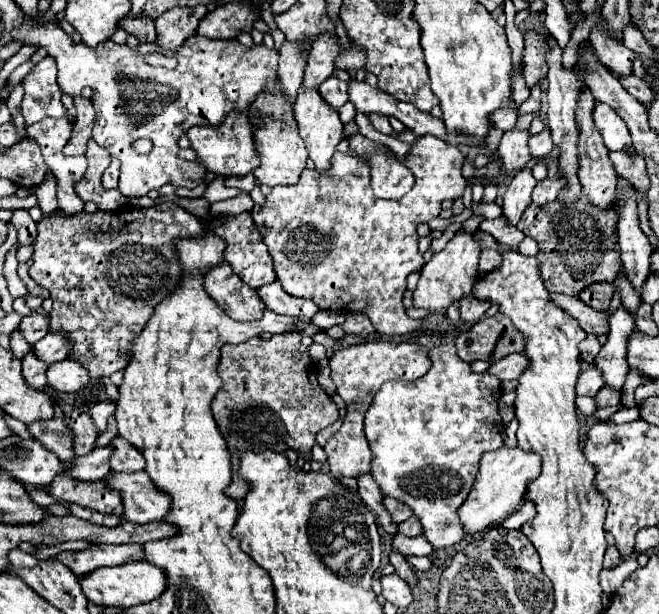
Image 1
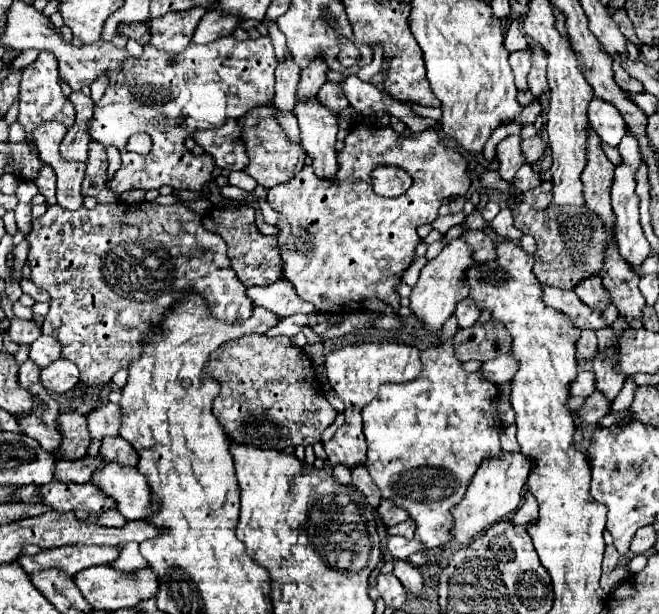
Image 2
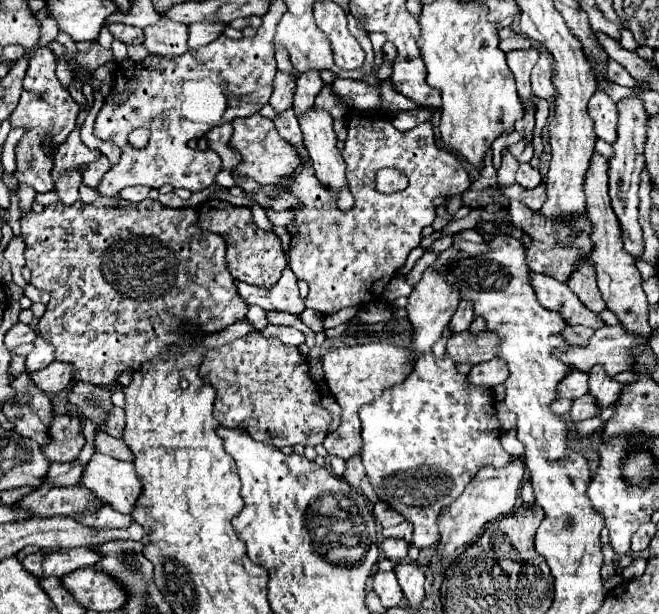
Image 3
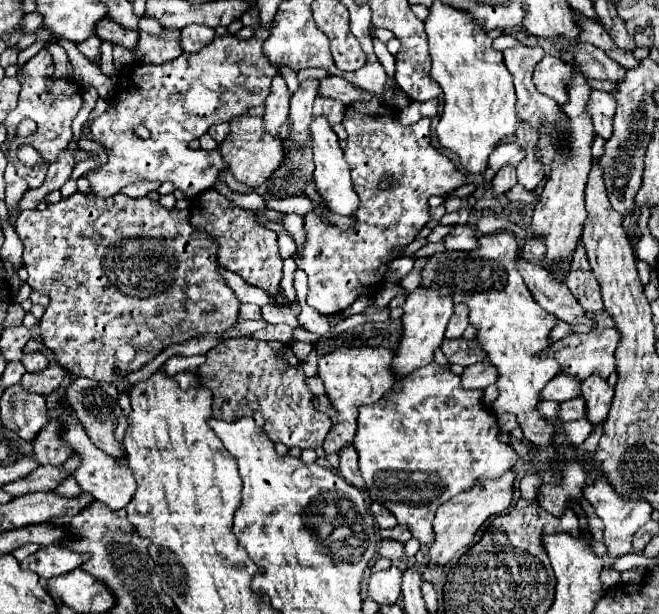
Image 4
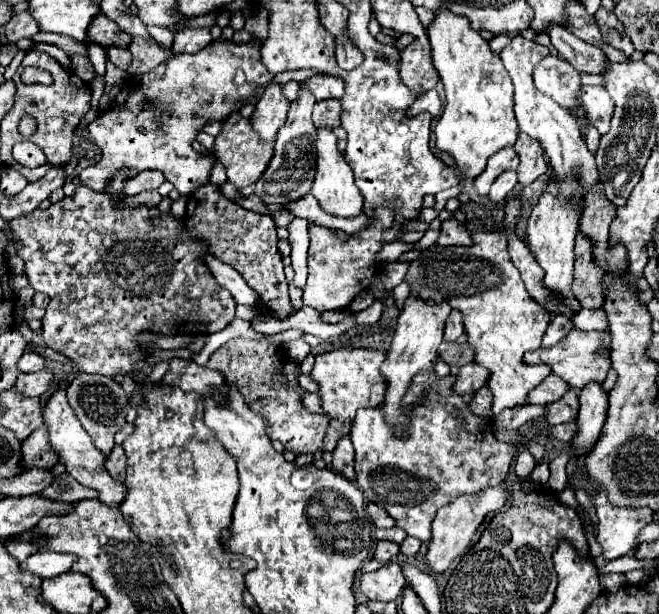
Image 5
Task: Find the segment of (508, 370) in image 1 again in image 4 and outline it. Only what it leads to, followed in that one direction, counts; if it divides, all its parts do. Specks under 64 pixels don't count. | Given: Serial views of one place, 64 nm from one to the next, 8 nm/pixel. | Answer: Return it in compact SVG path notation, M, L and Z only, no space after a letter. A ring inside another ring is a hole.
M478 362L478 364L472 364L468 368L464 368L462 372L462 386L466 390L484 390L486 386L494 384L498 378L498 372L492 364L486 364L486 362Z

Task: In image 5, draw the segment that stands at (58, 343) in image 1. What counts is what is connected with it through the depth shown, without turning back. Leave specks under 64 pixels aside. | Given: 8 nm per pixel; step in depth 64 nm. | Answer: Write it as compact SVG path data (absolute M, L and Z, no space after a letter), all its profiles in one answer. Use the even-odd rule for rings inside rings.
M24 352L18 360L18 370L20 372L36 372L44 368L44 358L36 352Z

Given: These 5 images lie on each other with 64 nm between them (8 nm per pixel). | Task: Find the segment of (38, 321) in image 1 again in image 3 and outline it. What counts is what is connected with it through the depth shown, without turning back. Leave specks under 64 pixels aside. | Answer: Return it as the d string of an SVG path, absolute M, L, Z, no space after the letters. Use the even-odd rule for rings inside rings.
M22 322L14 324L4 336L4 344L8 350L14 350L16 346L26 344L26 342L34 342L34 340L36 340L36 330L32 326L22 324Z

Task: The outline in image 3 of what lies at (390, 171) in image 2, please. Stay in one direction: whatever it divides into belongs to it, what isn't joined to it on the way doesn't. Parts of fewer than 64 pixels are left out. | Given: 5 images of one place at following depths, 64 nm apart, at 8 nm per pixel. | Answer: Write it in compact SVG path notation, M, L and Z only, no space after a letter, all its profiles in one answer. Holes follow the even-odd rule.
M384 168L376 174L376 190L382 194L390 194L396 190L402 190L408 186L408 180L402 178L400 170L394 168Z

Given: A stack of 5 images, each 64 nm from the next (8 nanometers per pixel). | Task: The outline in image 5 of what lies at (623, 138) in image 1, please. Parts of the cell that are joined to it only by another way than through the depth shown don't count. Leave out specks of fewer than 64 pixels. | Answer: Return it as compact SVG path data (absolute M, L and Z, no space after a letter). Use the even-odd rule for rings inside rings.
M582 86L580 104L586 112L586 118L598 128L598 132L606 134L610 128L612 112L614 112L614 104L606 88L604 86Z

